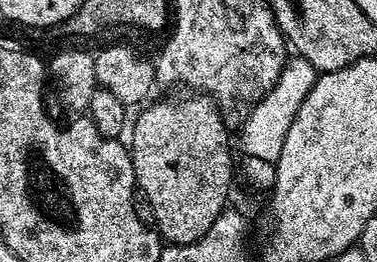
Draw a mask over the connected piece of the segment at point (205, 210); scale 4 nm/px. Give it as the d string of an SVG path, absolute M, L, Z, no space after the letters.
M190 92L187 98L166 98L163 102L151 101L145 108L147 110L139 109L137 111L138 119L133 119L132 129L129 131L130 142L128 141L128 149L130 152L130 159L132 160L132 168L134 169L134 181L137 189L146 193L146 202L150 205L150 210L154 213L153 225L156 227L159 235L169 245L179 246L180 244L192 244L196 240L200 240L200 236L204 236L204 232L208 232L208 228L212 228L212 224L216 224L216 220L221 216L223 210L227 209L228 202L226 197L230 194L230 181L236 178L236 158L230 155L230 136L231 131L227 129L222 114L218 111L212 97L207 96L202 92Z

